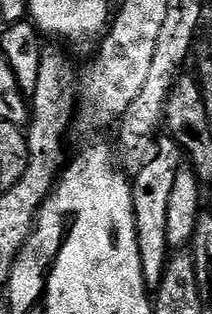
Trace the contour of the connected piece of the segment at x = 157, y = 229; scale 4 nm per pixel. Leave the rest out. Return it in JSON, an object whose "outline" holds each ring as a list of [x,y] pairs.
{"outline":[[[171,135],[161,136],[157,140],[155,153],[138,170],[135,174],[136,177],[132,181],[138,251],[142,259],[144,284],[149,287],[155,287],[160,284],[164,269],[168,266],[170,250],[166,239],[166,214],[168,204],[170,204],[170,194],[174,187],[174,179],[178,179],[178,171],[181,164],[182,150],[179,143]]]}

